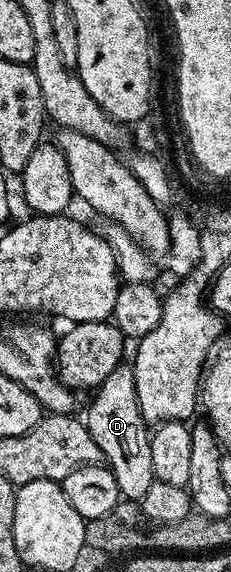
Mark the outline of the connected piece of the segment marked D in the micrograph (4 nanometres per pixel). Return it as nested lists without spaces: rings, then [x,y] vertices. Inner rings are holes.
[[[123,363],[93,390],[90,406],[86,409],[84,420],[86,430],[96,439],[105,464],[116,475],[116,487],[120,487],[122,497],[127,501],[141,502],[143,495],[155,481],[152,471],[151,430],[142,418],[140,405],[136,399],[136,375],[133,364]]]

